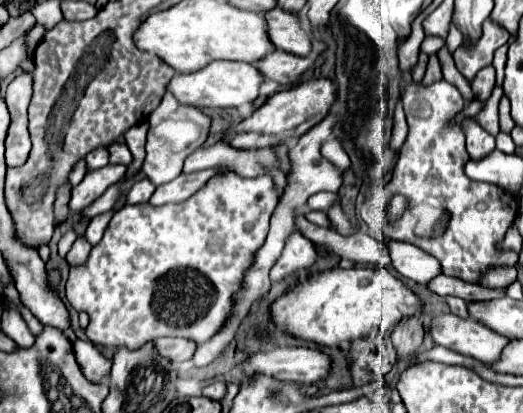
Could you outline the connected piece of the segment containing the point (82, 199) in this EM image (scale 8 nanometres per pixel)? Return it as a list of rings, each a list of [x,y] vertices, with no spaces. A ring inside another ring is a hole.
[[[107,164],[105,168],[97,172],[85,174],[85,178],[71,190],[71,200],[69,200],[69,210],[75,216],[81,216],[81,212],[91,206],[111,184],[119,182],[125,176],[125,166],[113,166]]]

